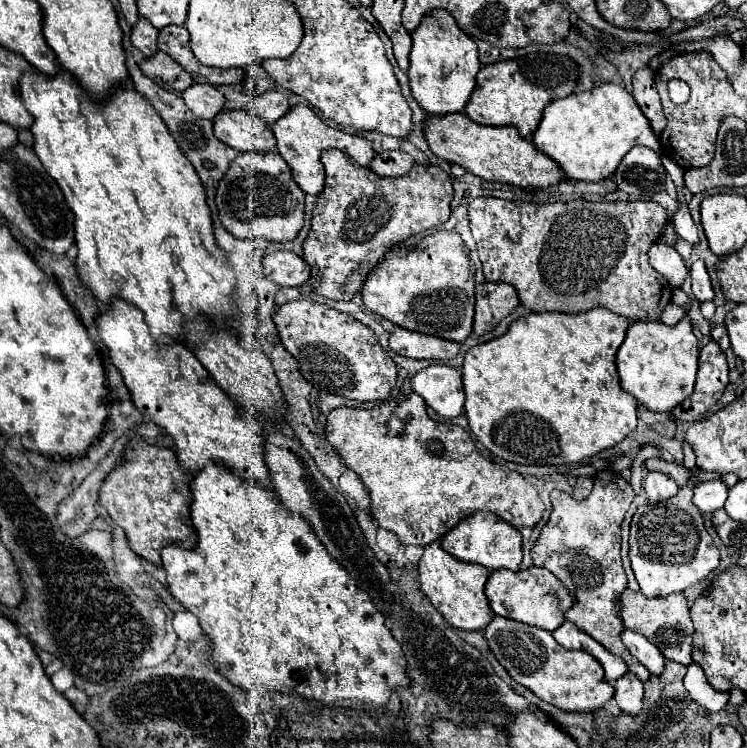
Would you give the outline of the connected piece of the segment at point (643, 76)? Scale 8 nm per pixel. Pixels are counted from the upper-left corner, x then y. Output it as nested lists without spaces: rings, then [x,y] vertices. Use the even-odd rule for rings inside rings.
[[[649,66],[638,70],[632,79],[632,95],[639,104],[641,112],[645,114],[645,118],[649,120],[651,128],[655,130],[655,136],[659,136],[665,130],[667,120],[665,120],[663,110],[661,110],[661,102],[659,102],[659,94],[657,94],[654,79],[655,73],[649,69]]]

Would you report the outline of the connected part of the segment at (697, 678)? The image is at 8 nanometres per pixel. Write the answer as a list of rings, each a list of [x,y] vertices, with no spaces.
[[[695,662],[689,664],[687,676],[685,676],[685,688],[699,706],[705,706],[705,710],[711,710],[711,712],[723,710],[729,702],[729,694],[717,692],[715,688],[711,688],[701,666],[697,666]]]

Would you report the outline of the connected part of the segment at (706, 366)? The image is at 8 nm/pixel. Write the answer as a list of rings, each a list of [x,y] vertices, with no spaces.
[[[711,340],[701,348],[699,354],[699,372],[695,382],[695,392],[691,398],[681,402],[677,408],[671,410],[675,422],[693,422],[723,396],[725,386],[729,384],[729,368],[725,354],[721,348]]]

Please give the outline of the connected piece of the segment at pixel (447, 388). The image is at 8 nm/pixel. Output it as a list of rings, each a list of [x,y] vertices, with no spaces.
[[[433,364],[413,376],[411,388],[439,416],[455,418],[463,412],[463,382],[461,374],[455,368]]]

